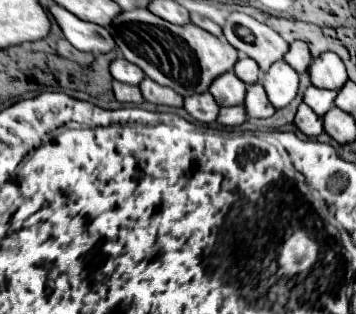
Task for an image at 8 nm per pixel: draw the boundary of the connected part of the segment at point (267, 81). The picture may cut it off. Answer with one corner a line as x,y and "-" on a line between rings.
278,60
264,74
262,86
268,94
268,100
276,108
284,108
294,100
298,92
298,80
300,80
298,72
292,66
288,66
284,60

